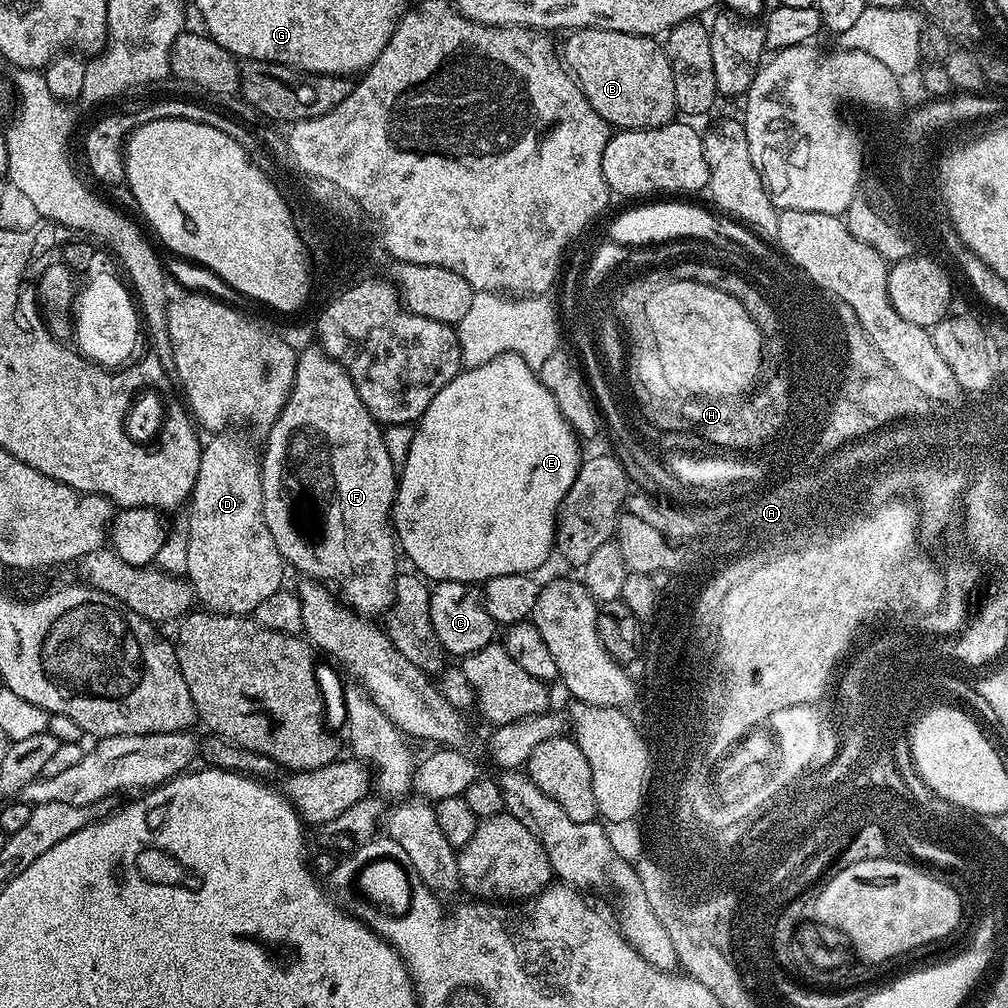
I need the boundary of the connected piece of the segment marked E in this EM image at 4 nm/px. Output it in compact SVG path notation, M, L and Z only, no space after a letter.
M503 352L477 368L465 367L456 373L449 384L442 386L442 390L438 390L434 402L430 402L414 429L409 456L398 472L396 498L392 501L390 517L399 551L408 555L409 562L417 568L413 569L428 582L449 580L480 586L485 580L498 578L502 574L532 574L535 573L535 568L542 567L547 562L548 555L553 555L556 543L556 513L560 510L560 503L566 498L566 490L570 490L578 474L582 455L580 456L581 441L562 418L550 390L542 386L540 377L533 368L514 352Z

